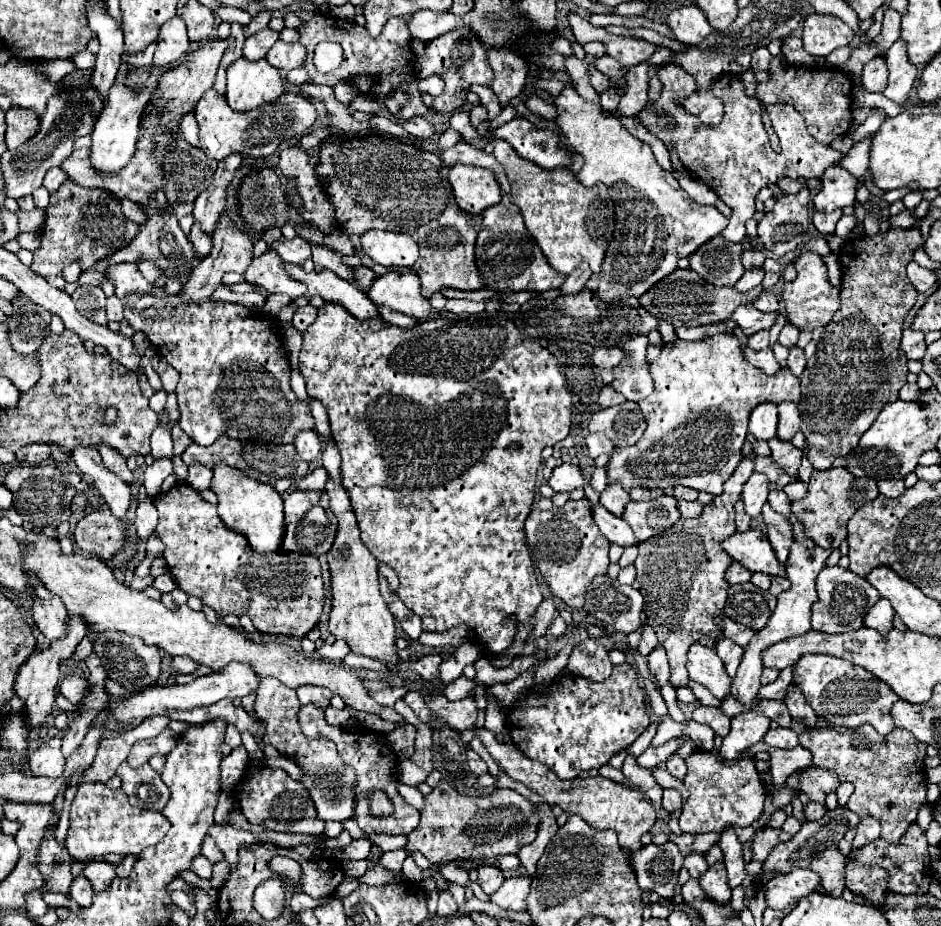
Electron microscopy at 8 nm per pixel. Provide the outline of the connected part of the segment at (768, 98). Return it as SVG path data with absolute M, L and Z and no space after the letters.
M771 57L769 79L765 83L757 83L757 99L761 103L789 103L793 105L807 121L809 133L823 145L831 145L831 141L839 135L845 135L851 127L851 79L841 69L809 69L809 67L793 67L781 63L781 57Z

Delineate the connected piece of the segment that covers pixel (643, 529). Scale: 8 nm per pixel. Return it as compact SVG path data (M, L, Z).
M661 495L655 501L629 501L623 511L623 519L635 531L639 541L659 535L681 517L677 499L673 495Z

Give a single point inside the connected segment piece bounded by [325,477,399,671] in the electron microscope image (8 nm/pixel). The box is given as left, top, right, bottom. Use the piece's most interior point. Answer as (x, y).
(360, 616)

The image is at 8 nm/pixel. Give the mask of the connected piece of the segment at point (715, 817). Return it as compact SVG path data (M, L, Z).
M697 749L687 759L687 777L685 787L689 791L689 799L683 805L683 813L679 817L679 827L683 833L699 835L699 833L721 833L727 825L749 827L753 821L761 817L765 811L763 803L767 797L767 789L759 785L759 773L755 769L753 759L739 761L719 761L717 755Z

